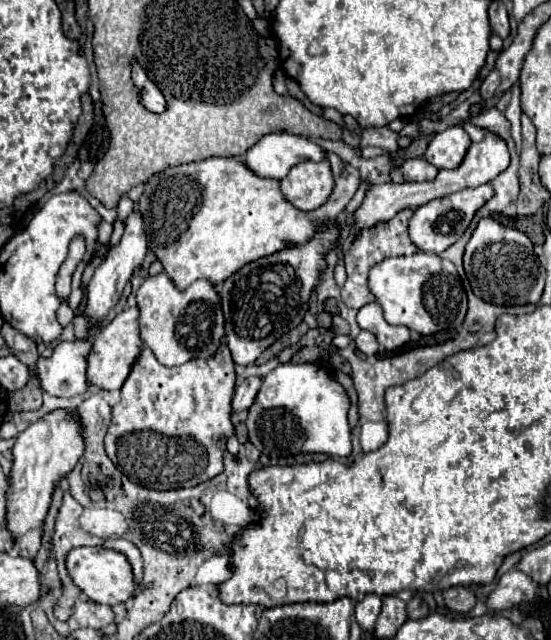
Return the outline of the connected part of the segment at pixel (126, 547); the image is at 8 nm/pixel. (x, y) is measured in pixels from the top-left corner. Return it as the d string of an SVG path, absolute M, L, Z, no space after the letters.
M107 538L103 546L109 548L109 550L115 550L115 552L121 552L129 560L131 572L133 572L133 580L135 580L135 584L139 584L141 576L143 576L143 562L141 562L139 550L125 538Z

